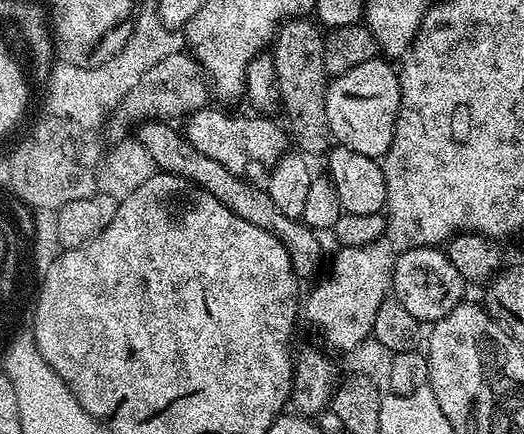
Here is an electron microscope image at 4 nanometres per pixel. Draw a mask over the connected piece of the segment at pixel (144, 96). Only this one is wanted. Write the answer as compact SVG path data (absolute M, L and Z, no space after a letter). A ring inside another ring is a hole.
M183 51L171 54L162 62L155 63L139 79L138 86L135 86L120 100L111 117L112 125L109 126L108 132L116 136L114 138L124 138L129 135L128 127L131 124L136 126L147 121L176 122L179 116L187 118L205 107L209 103L208 96L210 100L210 88L206 83L206 76L201 65Z

